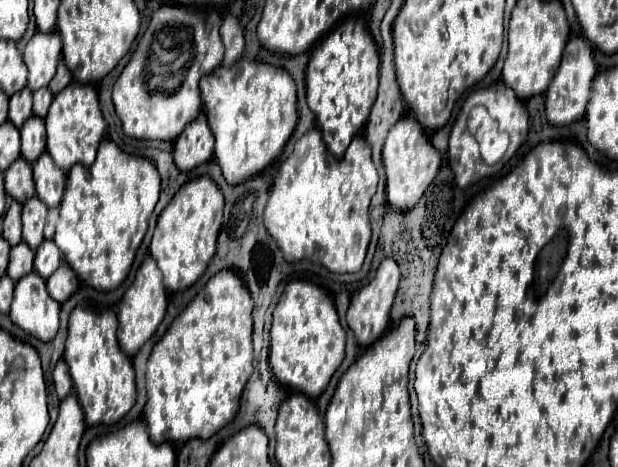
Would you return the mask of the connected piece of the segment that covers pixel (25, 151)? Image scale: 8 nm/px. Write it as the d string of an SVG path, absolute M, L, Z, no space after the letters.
M32 116L22 128L22 158L26 158L26 162L34 162L34 158L38 158L38 154L42 154L42 150L46 150L46 130L44 130L44 120Z

